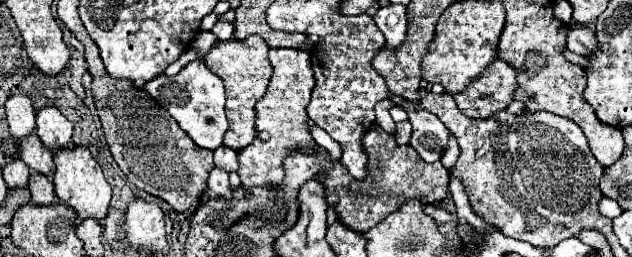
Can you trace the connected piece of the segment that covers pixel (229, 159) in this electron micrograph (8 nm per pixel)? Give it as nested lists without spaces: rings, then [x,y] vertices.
[[[219,146],[213,152],[213,158],[215,158],[215,166],[225,170],[225,172],[235,172],[239,168],[239,164],[237,164],[237,152],[231,150],[229,146]]]

